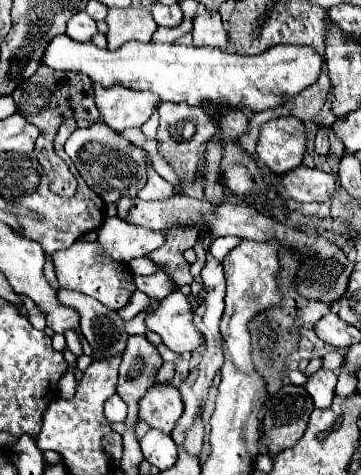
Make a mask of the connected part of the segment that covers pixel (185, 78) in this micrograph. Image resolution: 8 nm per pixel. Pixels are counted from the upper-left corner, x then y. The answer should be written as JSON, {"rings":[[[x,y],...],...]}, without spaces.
{"rings":[[[58,34],[54,36],[42,58],[42,66],[48,66],[52,70],[74,70],[74,72],[84,72],[90,76],[94,84],[100,84],[102,88],[110,88],[116,84],[122,84],[124,88],[134,88],[134,90],[150,90],[160,96],[160,100],[168,102],[188,102],[190,106],[198,104],[232,104],[236,108],[250,108],[250,110],[266,110],[272,106],[278,106],[280,100],[288,100],[290,96],[296,96],[304,88],[316,82],[316,76],[320,74],[320,64],[322,58],[308,46],[272,46],[266,52],[258,56],[240,56],[232,52],[224,52],[218,48],[202,46],[178,46],[178,44],[138,44],[138,42],[128,42],[118,50],[100,50],[98,46],[90,44],[78,44],[70,40],[68,34]]]}

